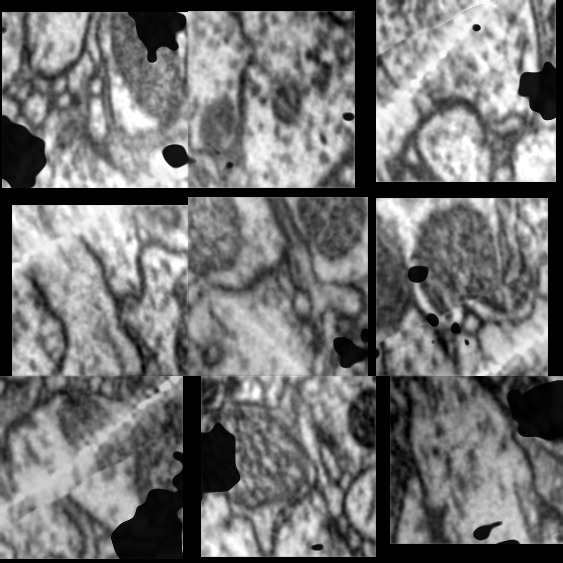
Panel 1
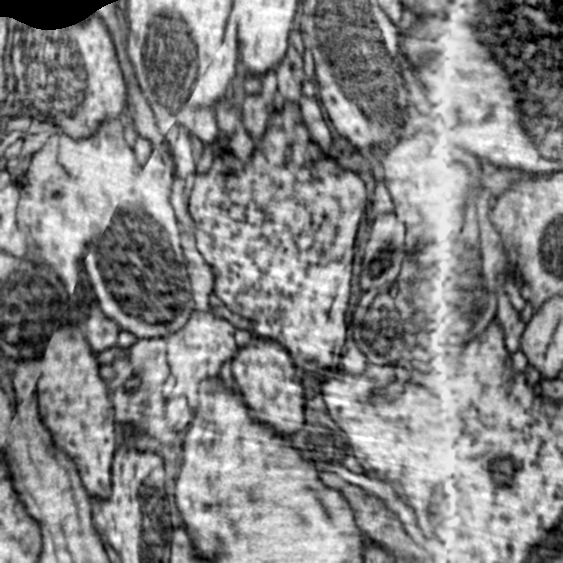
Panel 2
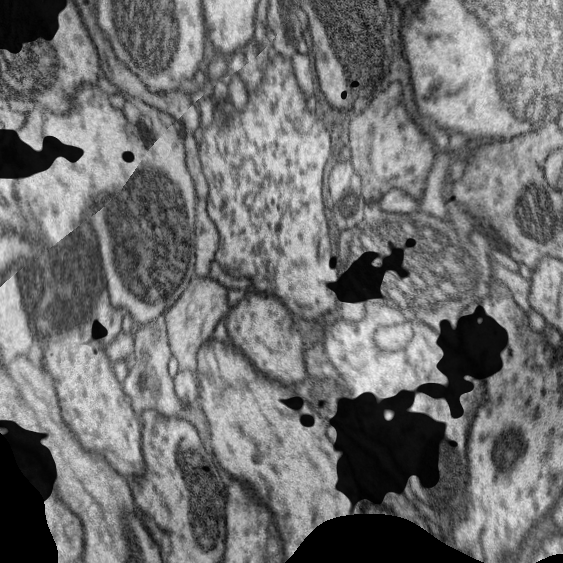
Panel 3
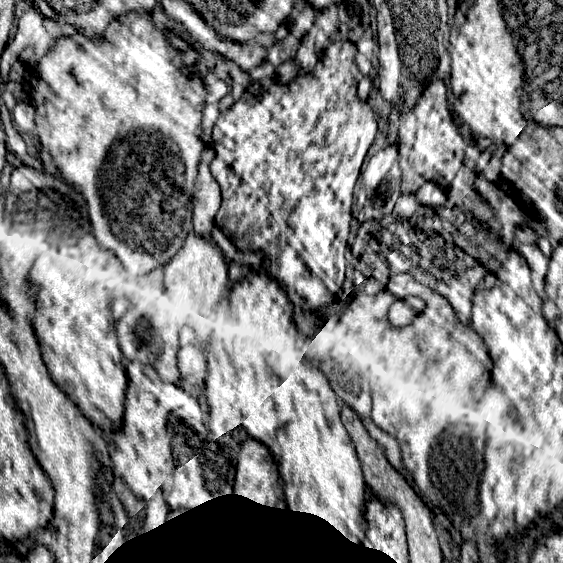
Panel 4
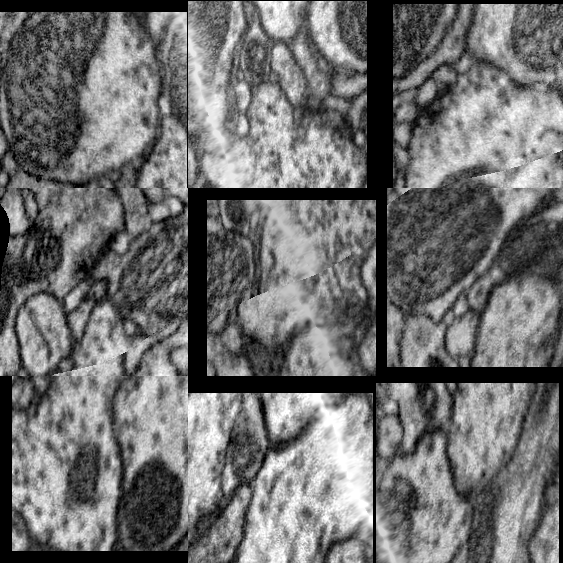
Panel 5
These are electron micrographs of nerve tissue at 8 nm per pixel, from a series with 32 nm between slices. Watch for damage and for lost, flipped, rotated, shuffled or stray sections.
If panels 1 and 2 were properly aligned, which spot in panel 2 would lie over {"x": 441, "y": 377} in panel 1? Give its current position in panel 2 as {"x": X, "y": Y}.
{"x": 225, "y": 426}

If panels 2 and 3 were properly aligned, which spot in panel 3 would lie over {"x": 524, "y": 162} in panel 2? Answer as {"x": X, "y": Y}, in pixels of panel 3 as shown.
{"x": 496, "y": 126}

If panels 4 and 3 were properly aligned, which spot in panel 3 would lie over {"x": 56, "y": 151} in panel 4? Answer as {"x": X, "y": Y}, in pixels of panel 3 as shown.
{"x": 33, "y": 210}

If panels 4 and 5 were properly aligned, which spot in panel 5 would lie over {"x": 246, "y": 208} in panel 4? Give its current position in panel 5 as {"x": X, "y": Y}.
{"x": 337, "y": 279}

